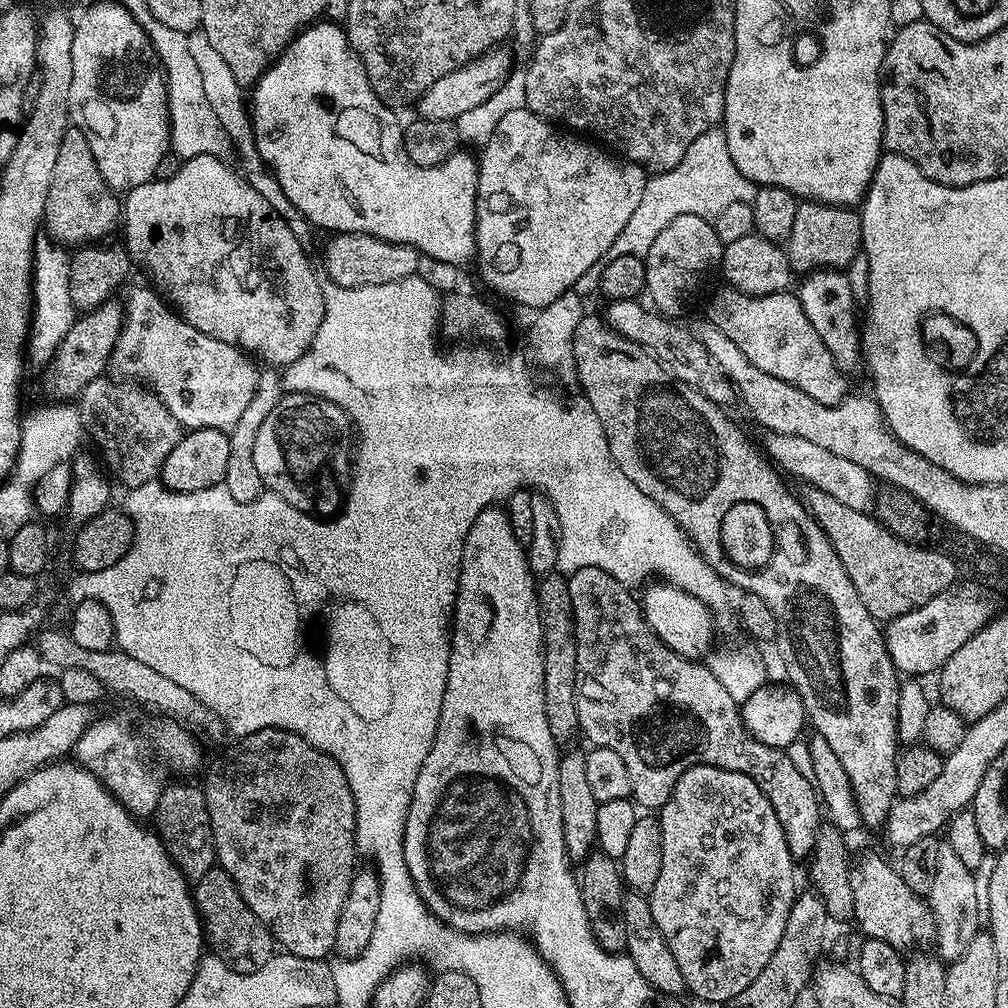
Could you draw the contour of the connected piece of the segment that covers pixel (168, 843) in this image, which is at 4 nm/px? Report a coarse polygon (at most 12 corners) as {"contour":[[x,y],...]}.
{"contour":[[203,787],[160,790],[154,831],[194,886],[217,867]]}

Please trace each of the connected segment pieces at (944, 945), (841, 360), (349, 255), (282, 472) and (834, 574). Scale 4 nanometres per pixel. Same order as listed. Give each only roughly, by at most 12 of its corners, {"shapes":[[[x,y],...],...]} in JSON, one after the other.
{"shapes":[[[938,846],[926,903],[939,959],[981,931],[973,869]],[[817,270],[798,295],[841,372],[861,371],[847,275]],[[338,232],[324,248],[327,279],[382,286],[416,275],[408,244]],[[281,396],[254,441],[267,491],[321,517],[354,467],[348,416]],[[601,317],[570,360],[610,454],[725,582],[861,825],[901,681],[822,526],[721,405]]]}

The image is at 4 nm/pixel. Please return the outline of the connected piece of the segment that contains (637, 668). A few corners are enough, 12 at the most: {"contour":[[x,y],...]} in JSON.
{"contour":[[606,570],[568,576],[579,731],[658,810],[696,764],[746,774],[792,859],[813,781]]}

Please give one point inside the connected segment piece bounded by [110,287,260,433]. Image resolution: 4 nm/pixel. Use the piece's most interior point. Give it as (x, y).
(204, 383)

